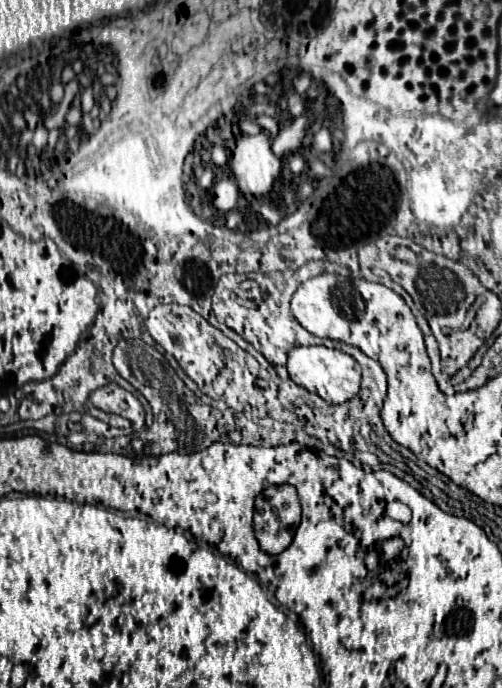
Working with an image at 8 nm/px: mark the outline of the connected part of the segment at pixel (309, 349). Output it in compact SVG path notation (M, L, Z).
M295 346L289 352L287 370L289 370L289 376L295 384L307 388L309 392L319 394L325 402L343 404L359 392L361 366L349 354L327 348L327 346Z

